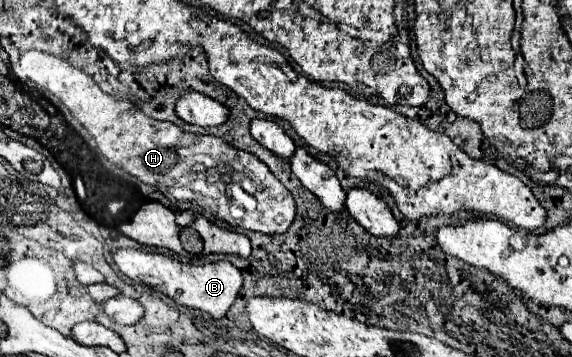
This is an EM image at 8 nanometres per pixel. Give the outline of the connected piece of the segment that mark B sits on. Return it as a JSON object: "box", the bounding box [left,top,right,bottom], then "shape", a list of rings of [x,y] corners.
{"box":[114,248,242,318],"shape":[[[124,248],[124,250],[114,252],[114,262],[120,268],[120,272],[128,276],[130,280],[142,282],[154,290],[162,290],[176,304],[198,308],[202,312],[208,312],[212,318],[224,318],[224,314],[228,312],[236,294],[242,288],[240,270],[232,266],[228,260],[218,260],[210,264],[184,264],[168,254]]]}

